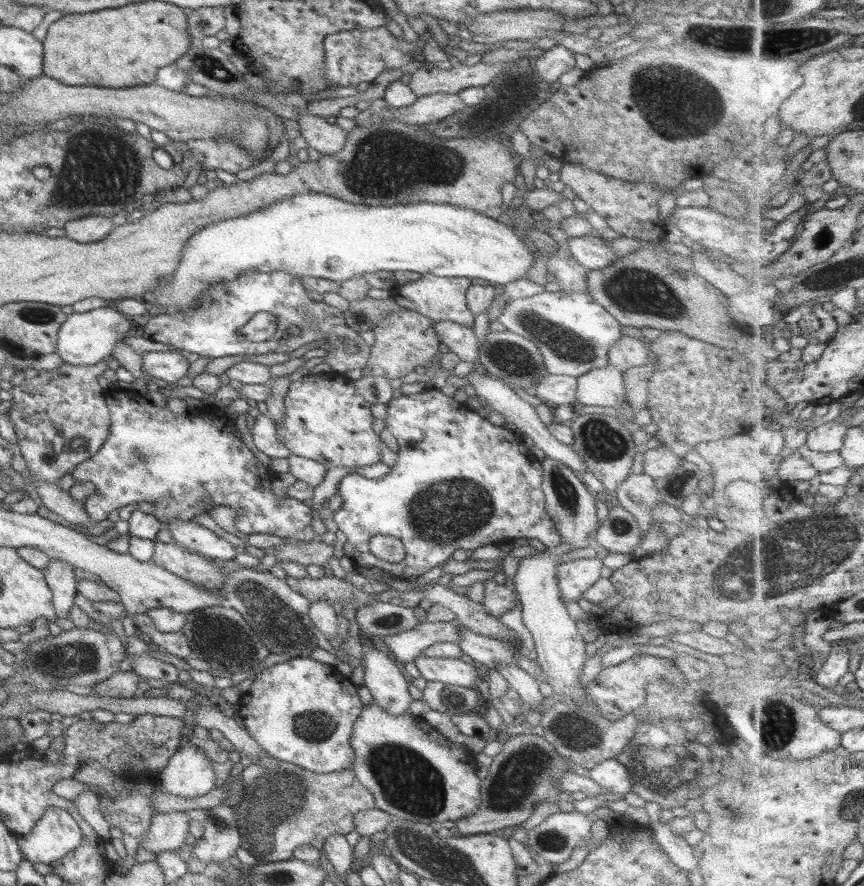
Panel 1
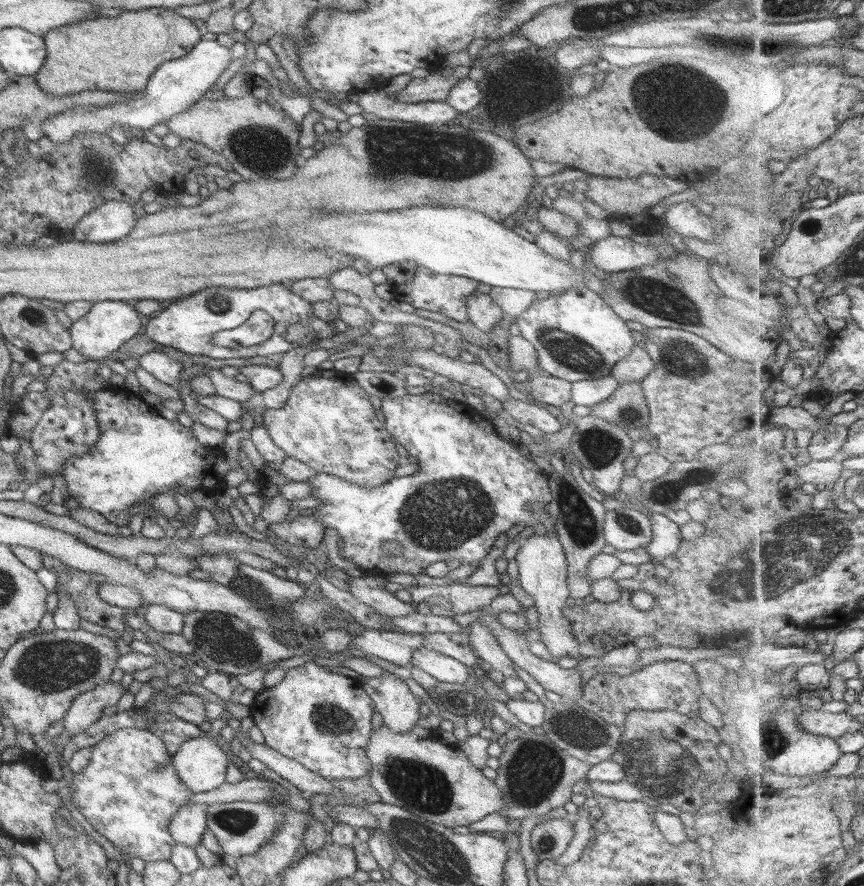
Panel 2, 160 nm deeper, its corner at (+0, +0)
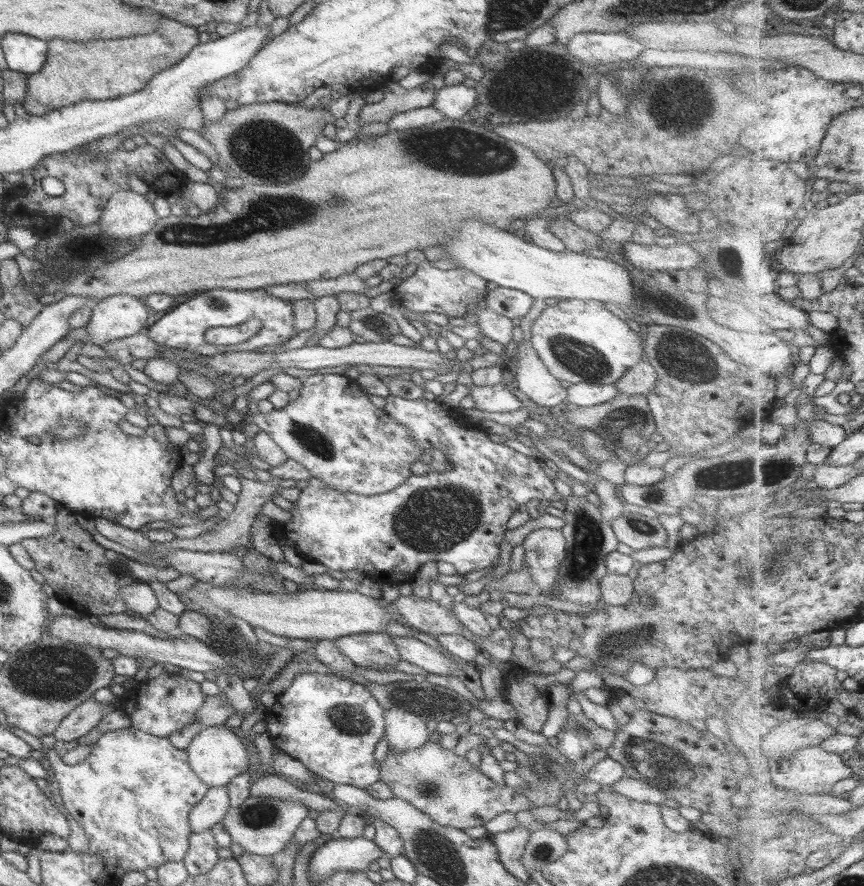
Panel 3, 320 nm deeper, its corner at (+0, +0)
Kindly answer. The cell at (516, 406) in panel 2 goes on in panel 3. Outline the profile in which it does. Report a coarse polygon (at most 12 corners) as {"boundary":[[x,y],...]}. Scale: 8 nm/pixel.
{"boundary":[[501,382],[473,385],[476,409],[510,413],[521,407],[520,396]]}

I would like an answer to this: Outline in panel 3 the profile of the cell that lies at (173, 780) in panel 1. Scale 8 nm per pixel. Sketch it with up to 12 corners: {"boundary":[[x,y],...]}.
{"boundary":[[224,725],[200,729],[184,748],[208,788],[247,771],[243,742]]}

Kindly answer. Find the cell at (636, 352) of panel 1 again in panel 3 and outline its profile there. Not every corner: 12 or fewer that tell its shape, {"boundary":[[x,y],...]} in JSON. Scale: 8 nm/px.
{"boundary":[[644,358],[614,382],[616,392],[646,396],[656,373]]}

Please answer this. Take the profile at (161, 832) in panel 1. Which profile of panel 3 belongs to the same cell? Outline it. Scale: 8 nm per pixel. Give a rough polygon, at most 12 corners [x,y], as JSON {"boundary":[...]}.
{"boundary":[[226,786],[209,787],[188,814],[189,834],[229,809]]}

